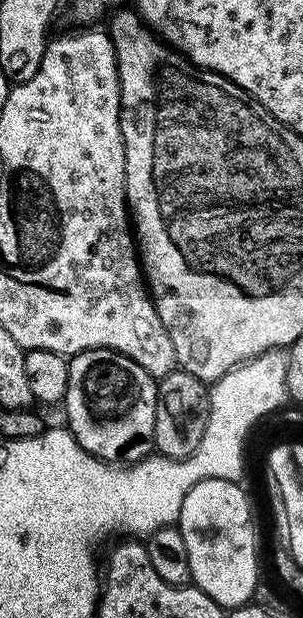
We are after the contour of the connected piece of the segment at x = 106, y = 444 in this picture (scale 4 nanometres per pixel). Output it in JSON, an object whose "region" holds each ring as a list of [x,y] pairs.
{"region":[[[92,348],[69,359],[68,392],[64,399],[66,406],[65,425],[84,448],[101,462],[129,464],[149,458],[154,450],[154,429],[156,428],[156,400],[158,382],[136,360],[108,348]]]}

